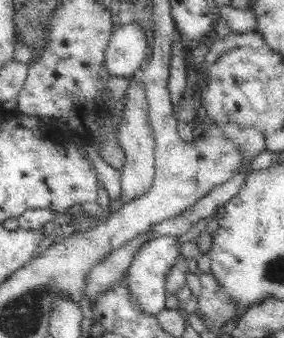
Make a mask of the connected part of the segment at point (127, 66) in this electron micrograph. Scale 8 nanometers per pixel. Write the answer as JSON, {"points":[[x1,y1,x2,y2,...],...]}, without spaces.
{"points":[[131,20,117,24,107,51,105,64,116,76,133,76,149,55,147,28,139,21]]}

